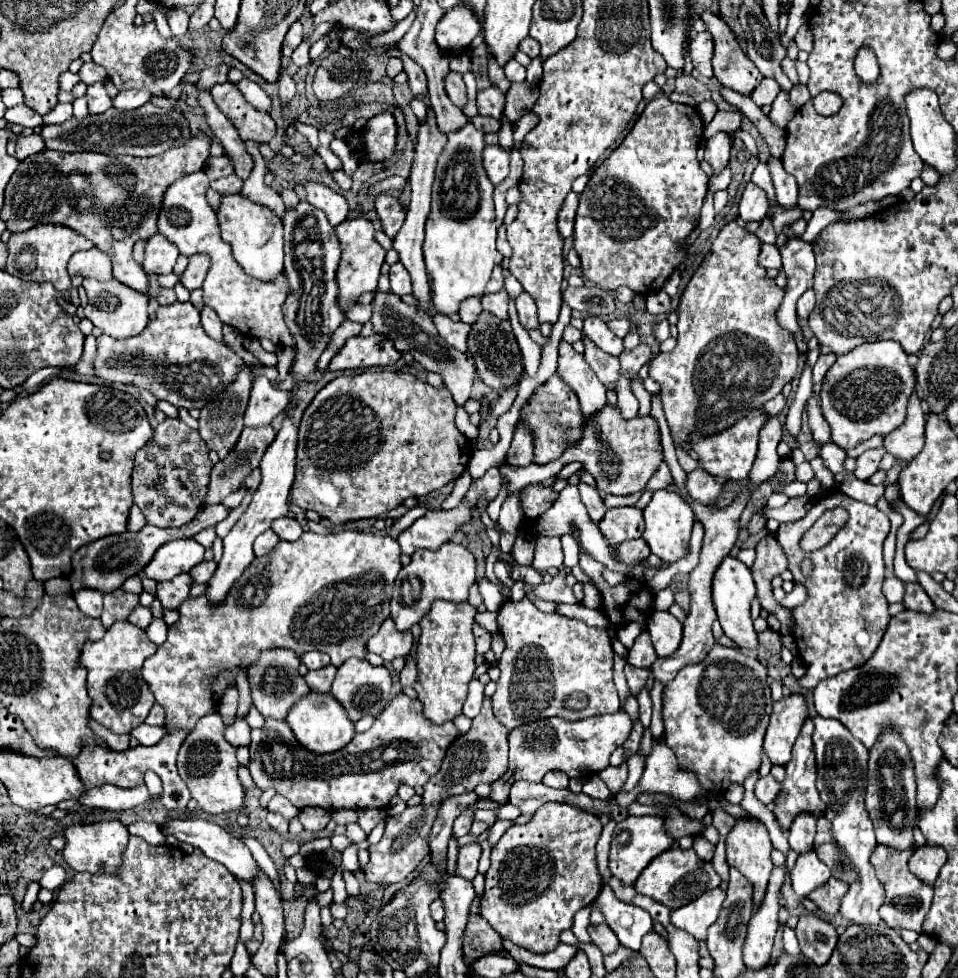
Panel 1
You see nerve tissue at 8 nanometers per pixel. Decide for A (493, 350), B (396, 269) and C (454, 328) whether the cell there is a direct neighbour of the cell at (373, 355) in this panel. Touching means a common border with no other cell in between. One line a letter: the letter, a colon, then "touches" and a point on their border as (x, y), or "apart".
A: apart
B: apart
C: apart

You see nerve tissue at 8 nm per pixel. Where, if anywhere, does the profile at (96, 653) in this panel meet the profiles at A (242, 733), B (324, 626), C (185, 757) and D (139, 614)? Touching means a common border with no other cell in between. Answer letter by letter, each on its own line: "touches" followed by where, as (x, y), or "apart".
A: apart
B: touches (146, 679)
C: apart
D: touches (135, 624)

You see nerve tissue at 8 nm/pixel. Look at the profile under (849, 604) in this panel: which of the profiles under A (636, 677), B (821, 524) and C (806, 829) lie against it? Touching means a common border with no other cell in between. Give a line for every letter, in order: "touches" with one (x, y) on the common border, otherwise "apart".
A: apart
B: touches (813, 524)
C: apart

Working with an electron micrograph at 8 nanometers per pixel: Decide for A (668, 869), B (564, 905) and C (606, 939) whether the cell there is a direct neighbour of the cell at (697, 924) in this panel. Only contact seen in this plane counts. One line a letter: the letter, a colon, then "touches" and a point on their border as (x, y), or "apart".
A: touches (703, 893)
B: apart
C: apart

